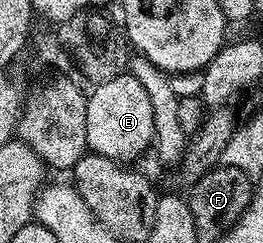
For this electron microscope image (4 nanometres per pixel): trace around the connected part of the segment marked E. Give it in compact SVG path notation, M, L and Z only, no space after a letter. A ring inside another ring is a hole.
M124 72L106 82L98 81L86 104L86 144L92 153L107 156L112 162L133 161L154 145L155 120L152 119L150 96L139 80Z

